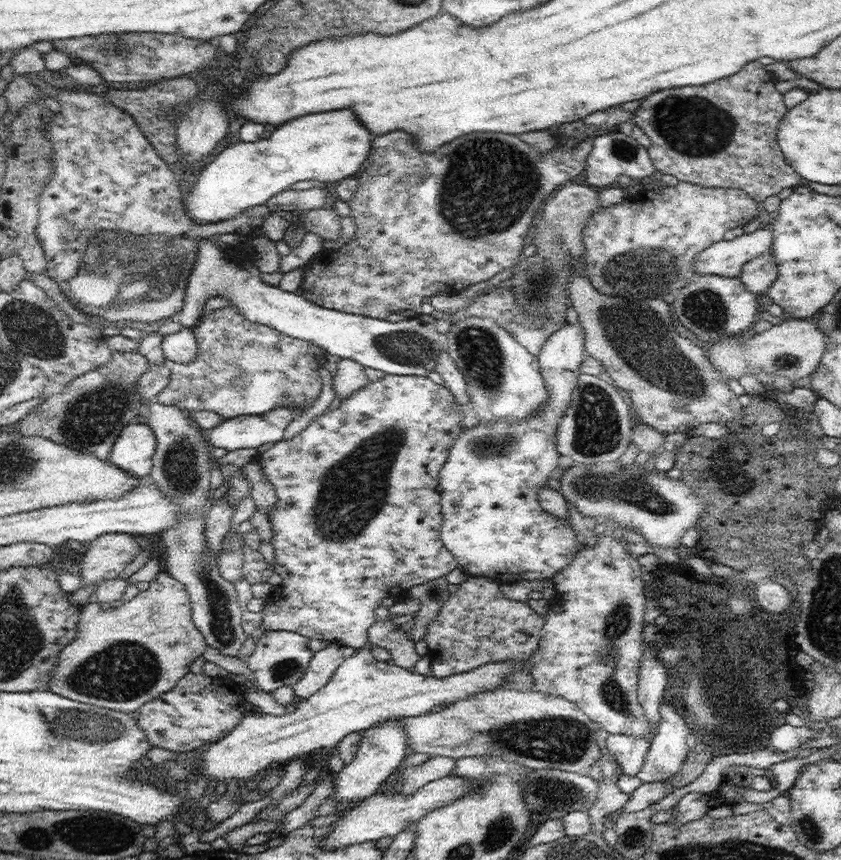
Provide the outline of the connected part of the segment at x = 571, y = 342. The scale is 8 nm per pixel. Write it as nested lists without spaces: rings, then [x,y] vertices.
[[[580,323],[562,325],[542,345],[537,357],[547,386],[547,405],[524,421],[479,422],[475,428],[464,428],[462,435],[452,444],[438,481],[443,514],[441,539],[456,559],[457,567],[467,576],[486,577],[500,584],[552,579],[572,564],[582,549],[570,521],[557,519],[541,507],[538,490],[548,488],[548,479],[559,471],[561,455],[556,447],[556,432],[577,385],[585,353],[583,326]]]

